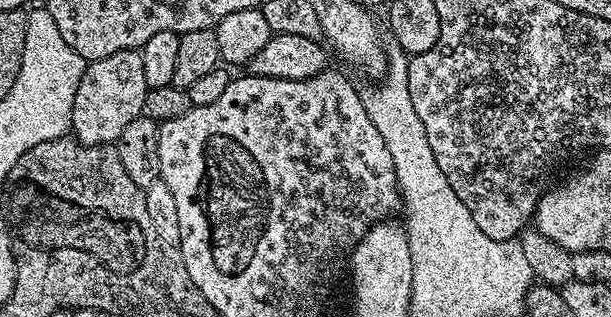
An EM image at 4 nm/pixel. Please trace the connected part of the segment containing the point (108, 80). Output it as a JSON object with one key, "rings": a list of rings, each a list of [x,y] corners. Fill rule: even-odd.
{"rings":[[[139,50],[113,52],[113,56],[105,56],[105,60],[86,63],[71,109],[70,133],[75,141],[82,142],[85,146],[118,143],[125,124],[144,113],[148,89]]]}

